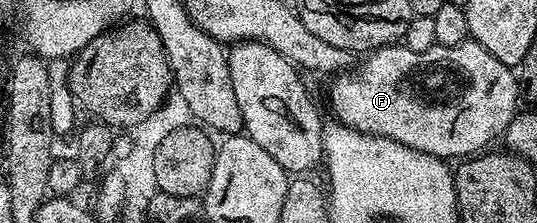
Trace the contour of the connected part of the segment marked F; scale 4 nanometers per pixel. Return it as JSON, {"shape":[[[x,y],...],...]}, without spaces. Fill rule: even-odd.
{"shape":[[[470,38],[465,42],[461,42],[461,46],[449,46],[448,48],[436,46],[424,52],[409,50],[405,46],[388,46],[378,48],[375,52],[364,55],[360,60],[363,61],[360,62],[359,68],[353,69],[354,67],[352,67],[350,70],[344,70],[332,79],[335,81],[331,84],[331,104],[335,107],[336,114],[339,115],[336,117],[342,123],[350,124],[351,127],[357,128],[361,132],[371,132],[374,136],[384,136],[390,140],[396,140],[413,150],[421,150],[425,154],[439,156],[445,161],[450,161],[452,159],[451,156],[470,158],[482,153],[488,146],[494,145],[491,143],[495,139],[498,141],[502,137],[504,130],[509,126],[509,122],[514,118],[521,104],[519,81],[512,65],[497,62],[497,58],[493,58],[493,54],[489,54],[489,50],[485,50],[485,46],[476,44]]]}

